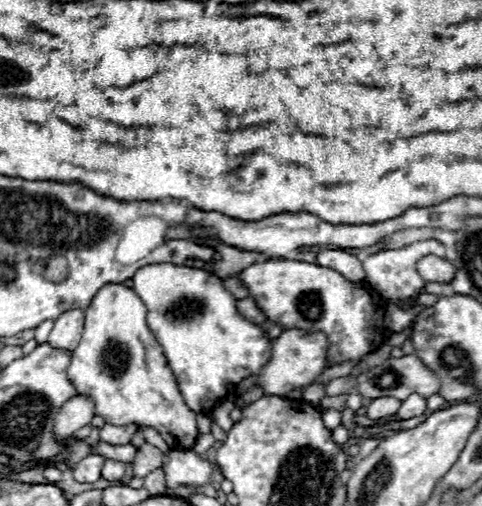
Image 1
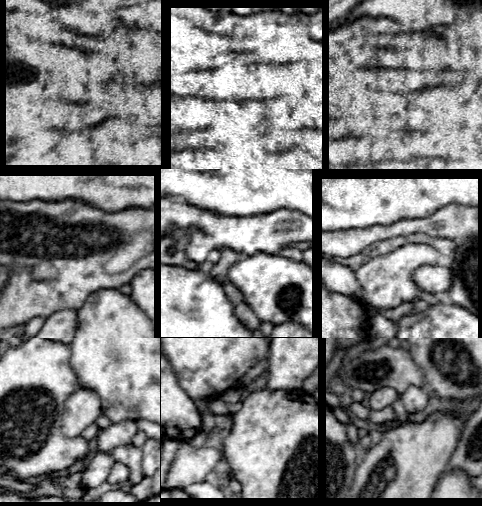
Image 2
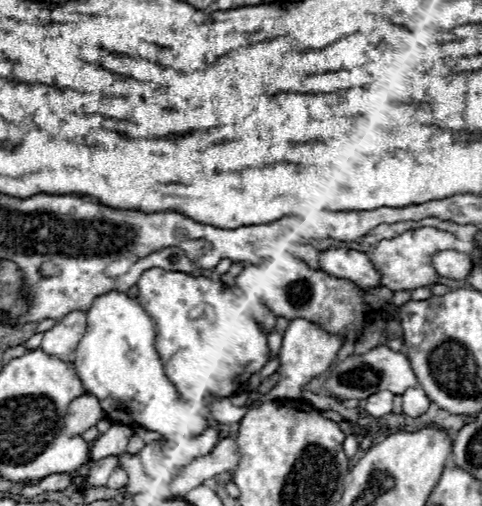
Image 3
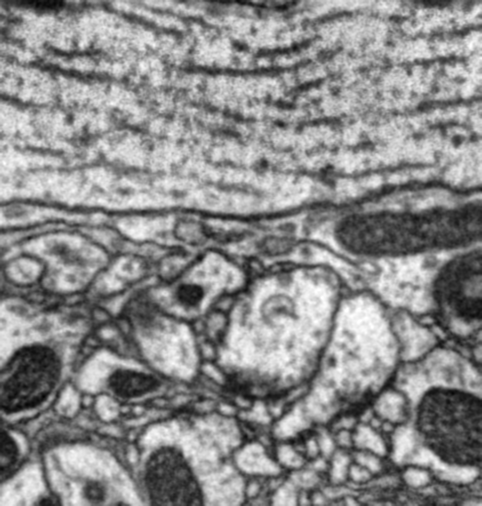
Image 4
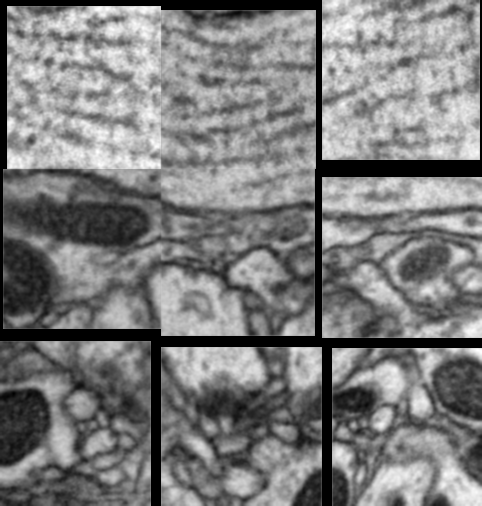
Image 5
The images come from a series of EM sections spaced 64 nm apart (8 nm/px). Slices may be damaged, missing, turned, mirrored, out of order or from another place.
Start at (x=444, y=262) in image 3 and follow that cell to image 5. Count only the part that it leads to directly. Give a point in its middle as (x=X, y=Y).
(x=475, y=280)

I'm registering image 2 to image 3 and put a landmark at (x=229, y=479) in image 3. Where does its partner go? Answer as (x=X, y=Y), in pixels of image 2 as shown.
(x=228, y=471)

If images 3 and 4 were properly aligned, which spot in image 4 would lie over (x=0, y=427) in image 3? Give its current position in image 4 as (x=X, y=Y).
(x=479, y=423)

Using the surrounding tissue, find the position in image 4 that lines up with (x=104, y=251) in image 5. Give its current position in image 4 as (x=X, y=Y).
(x=377, y=261)

